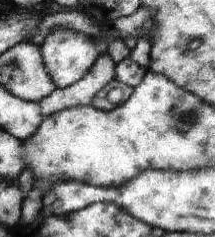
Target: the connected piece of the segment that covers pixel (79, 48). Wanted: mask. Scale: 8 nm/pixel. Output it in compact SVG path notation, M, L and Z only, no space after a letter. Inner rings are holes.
M56 27L45 38L41 49L43 51L42 60L45 62L47 73L53 78L55 85L63 89L82 80L83 76L86 76L87 72L90 72L90 69L94 67L98 58L102 54L108 53L108 44L97 44L94 38L86 36L83 32L77 32L77 30Z

